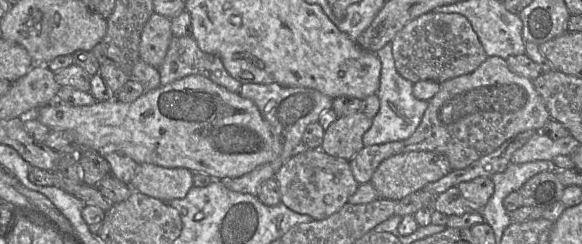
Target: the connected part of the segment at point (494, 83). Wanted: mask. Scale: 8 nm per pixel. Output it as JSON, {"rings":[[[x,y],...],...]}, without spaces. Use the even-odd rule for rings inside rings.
{"rings":[[[492,56],[472,73],[465,74],[440,84],[440,90],[430,100],[416,131],[407,139],[364,146],[349,162],[352,173],[359,184],[370,182],[379,164],[398,154],[411,151],[431,151],[445,155],[452,170],[463,169],[486,156],[505,141],[527,130],[541,131],[550,120],[549,112],[536,91],[533,81],[513,73],[506,60]]]}

